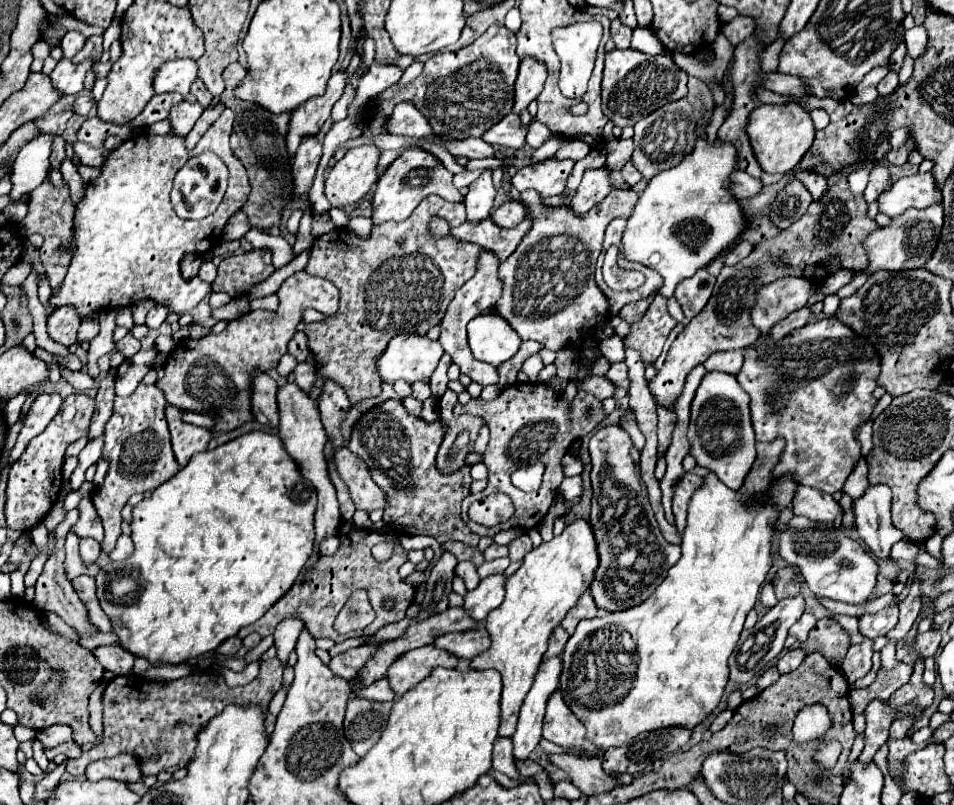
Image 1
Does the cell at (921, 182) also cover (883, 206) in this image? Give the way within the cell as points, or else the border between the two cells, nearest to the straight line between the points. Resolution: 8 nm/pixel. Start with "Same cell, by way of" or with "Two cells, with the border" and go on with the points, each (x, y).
Same cell, by way of (909, 191)

